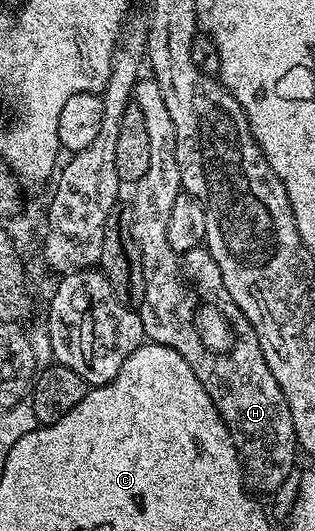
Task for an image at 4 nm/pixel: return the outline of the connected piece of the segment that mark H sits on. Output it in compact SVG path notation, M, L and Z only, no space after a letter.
M142 77L133 87L133 103L143 113L143 122L147 128L151 162L147 164L147 173L132 184L133 199L131 210L133 220L128 234L132 246L141 255L143 261L143 301L139 314L143 321L146 340L167 345L191 365L191 373L199 377L203 389L207 389L207 397L215 405L219 417L227 425L231 433L231 441L235 445L237 455L241 458L241 467L245 471L245 482L250 492L277 491L289 479L293 466L297 463L299 448L295 425L291 421L291 409L283 397L283 389L279 389L279 381L271 373L267 361L263 357L263 349L259 345L259 337L255 337L255 329L251 321L231 301L231 293L223 285L223 277L219 273L219 265L208 257L185 257L180 263L179 253L171 249L171 241L167 241L167 221L171 218L175 197L183 193L181 174L179 173L179 157L175 153L175 121L171 121L171 112L163 101L163 89L151 77Z

